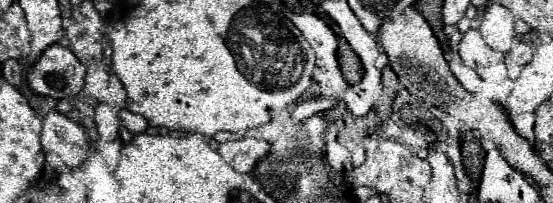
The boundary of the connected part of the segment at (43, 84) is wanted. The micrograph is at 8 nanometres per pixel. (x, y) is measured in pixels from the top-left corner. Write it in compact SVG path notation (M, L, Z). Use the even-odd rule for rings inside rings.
M52 44L34 62L28 74L28 84L42 96L64 100L82 90L84 72L84 66L78 62L72 50L62 44Z

